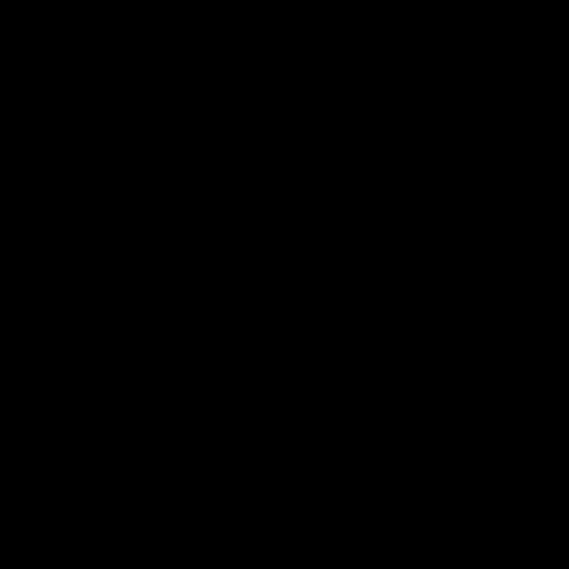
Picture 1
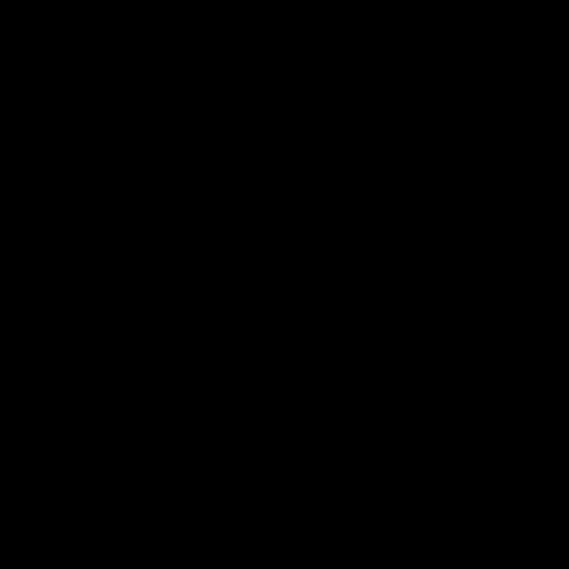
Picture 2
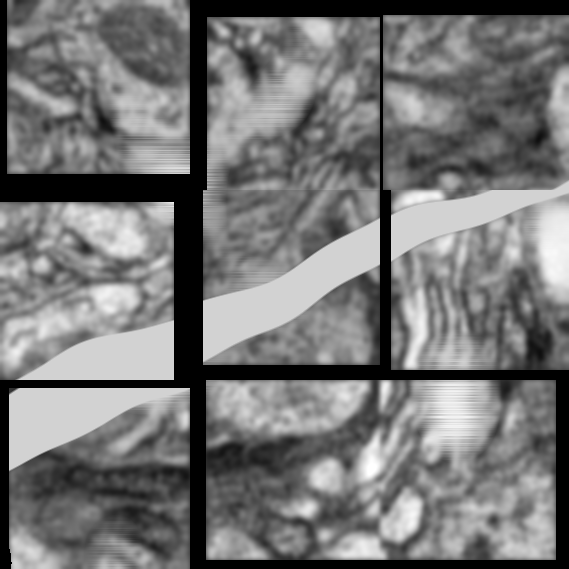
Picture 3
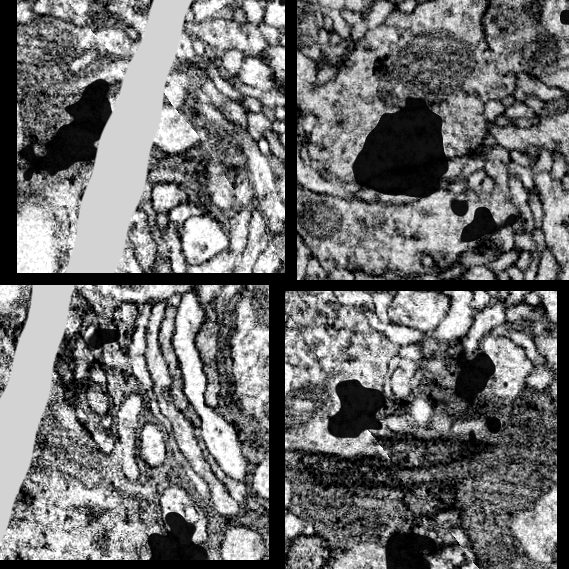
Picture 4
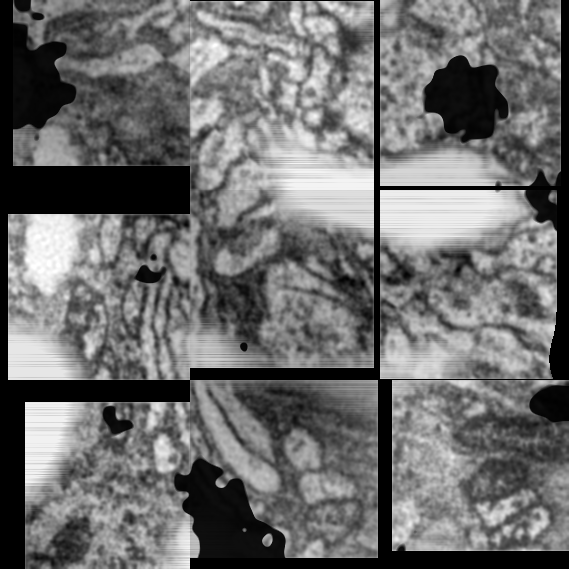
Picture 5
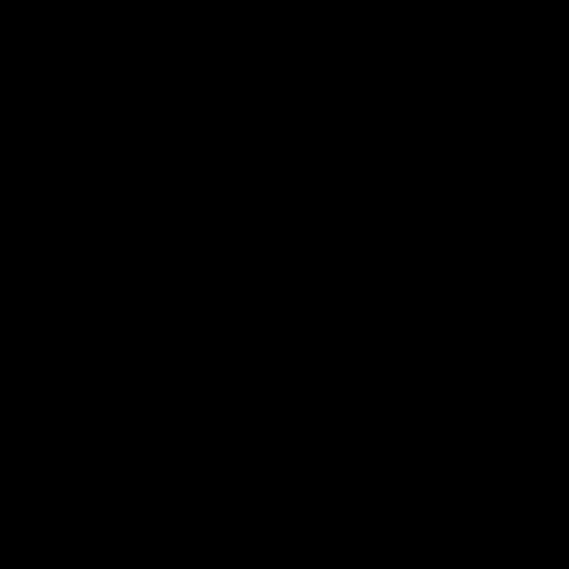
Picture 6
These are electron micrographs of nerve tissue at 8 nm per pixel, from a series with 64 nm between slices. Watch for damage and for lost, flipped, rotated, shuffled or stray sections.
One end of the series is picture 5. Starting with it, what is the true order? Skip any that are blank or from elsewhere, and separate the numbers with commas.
5, 3, 4

